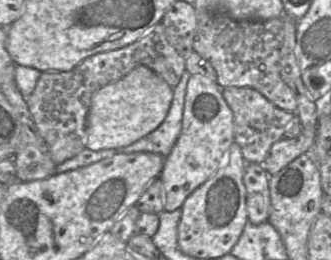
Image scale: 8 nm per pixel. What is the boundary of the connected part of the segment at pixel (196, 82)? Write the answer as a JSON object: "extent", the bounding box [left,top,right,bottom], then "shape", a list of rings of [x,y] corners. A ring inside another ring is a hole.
{"extent":[159,75,235,211],"shape":[[[191,75],[186,87],[182,131],[171,153],[165,158],[159,176],[164,189],[165,211],[182,208],[187,197],[216,173],[235,142],[234,137],[234,114],[223,96],[222,88],[204,76]]]}

